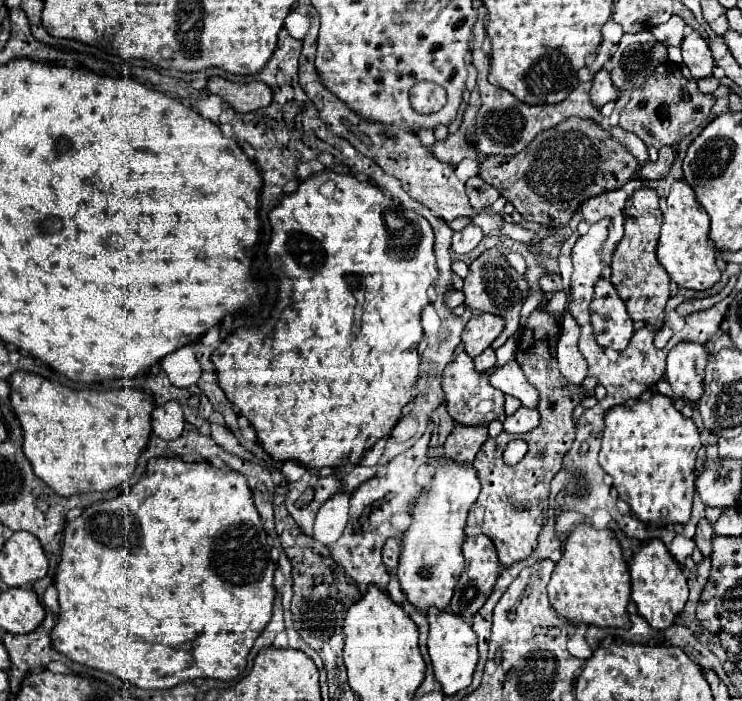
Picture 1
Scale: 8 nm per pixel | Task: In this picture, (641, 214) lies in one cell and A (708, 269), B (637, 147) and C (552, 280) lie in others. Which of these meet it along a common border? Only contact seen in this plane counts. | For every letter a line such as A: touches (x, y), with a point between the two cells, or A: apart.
A: touches (657, 246)
B: apart
C: apart

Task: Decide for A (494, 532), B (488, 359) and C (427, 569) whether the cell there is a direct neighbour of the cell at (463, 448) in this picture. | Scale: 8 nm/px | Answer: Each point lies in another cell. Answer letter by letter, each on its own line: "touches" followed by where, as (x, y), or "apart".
A: touches (479, 449)
B: apart
C: touches (456, 461)

